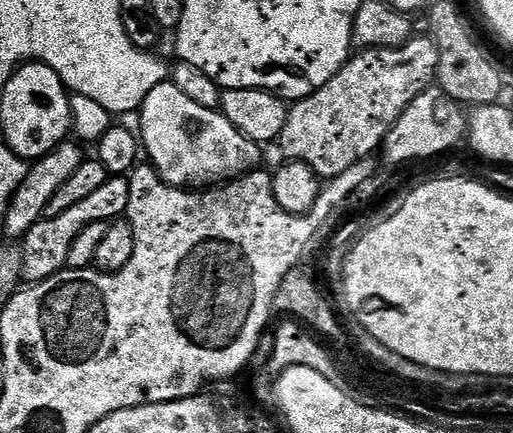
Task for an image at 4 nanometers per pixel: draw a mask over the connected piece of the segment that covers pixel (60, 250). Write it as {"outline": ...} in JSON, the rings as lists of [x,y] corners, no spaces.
{"outline":[[[111,176],[102,187],[94,193],[88,194],[79,204],[74,204],[72,208],[67,208],[54,218],[42,218],[27,232],[21,246],[23,256],[22,279],[26,283],[42,282],[51,276],[55,276],[67,267],[67,252],[71,252],[71,244],[75,244],[75,236],[87,228],[87,224],[96,222],[112,222],[120,219],[128,211],[129,201],[131,200],[131,188],[129,187],[128,177]]]}

